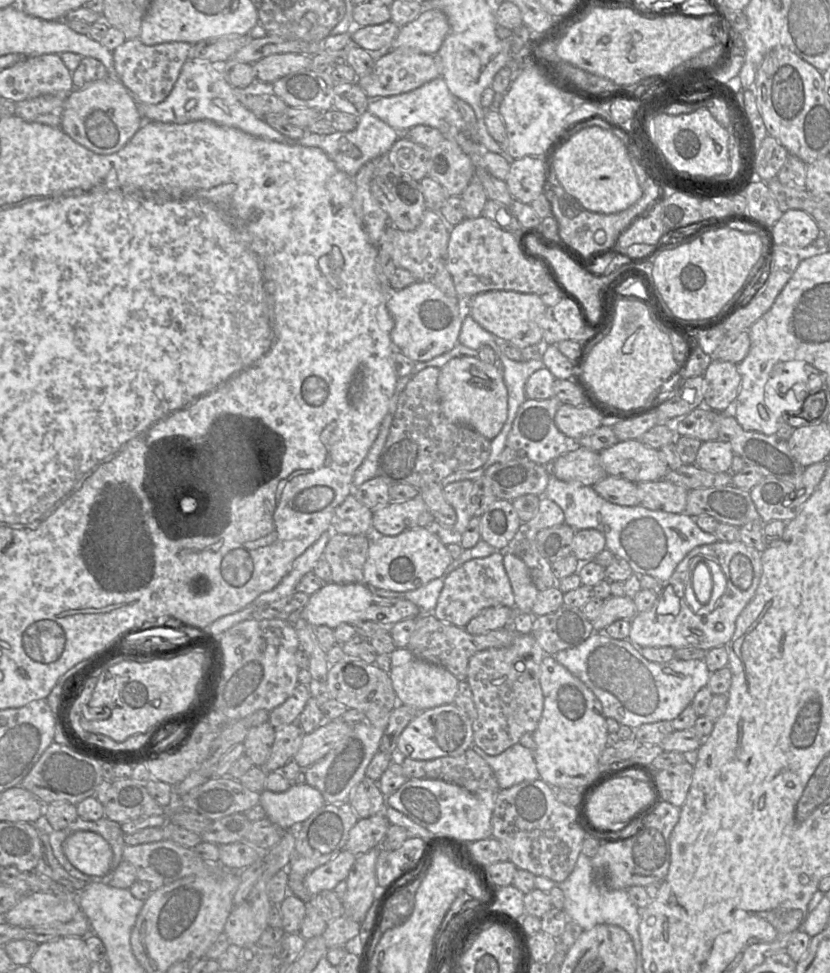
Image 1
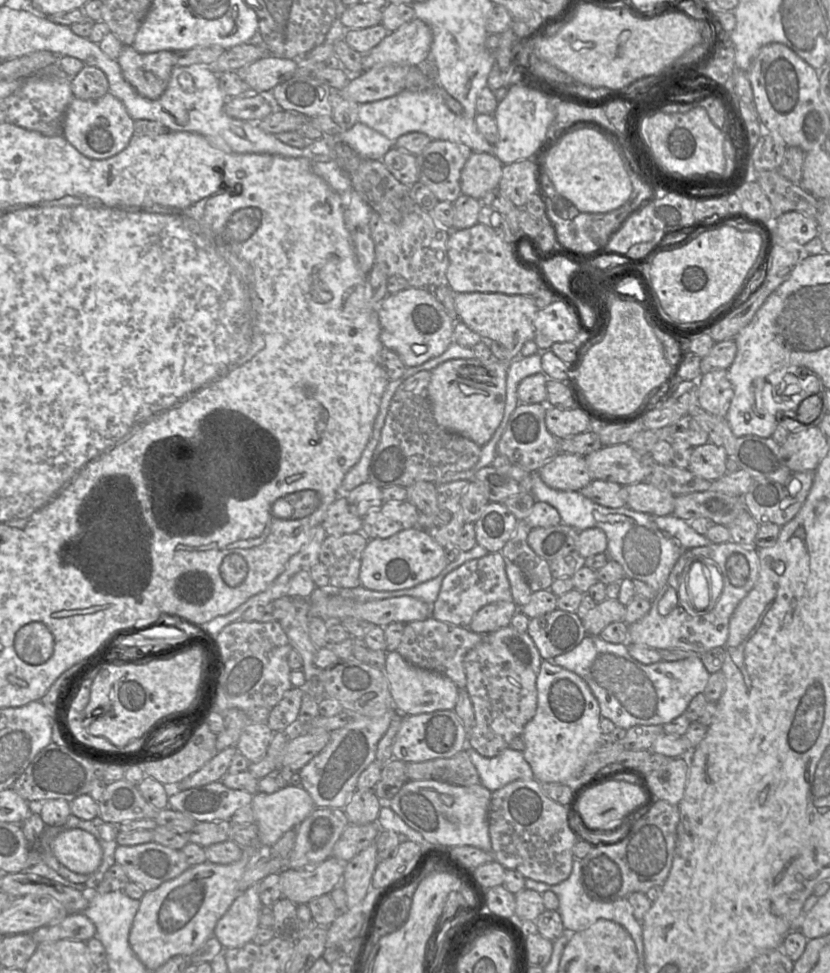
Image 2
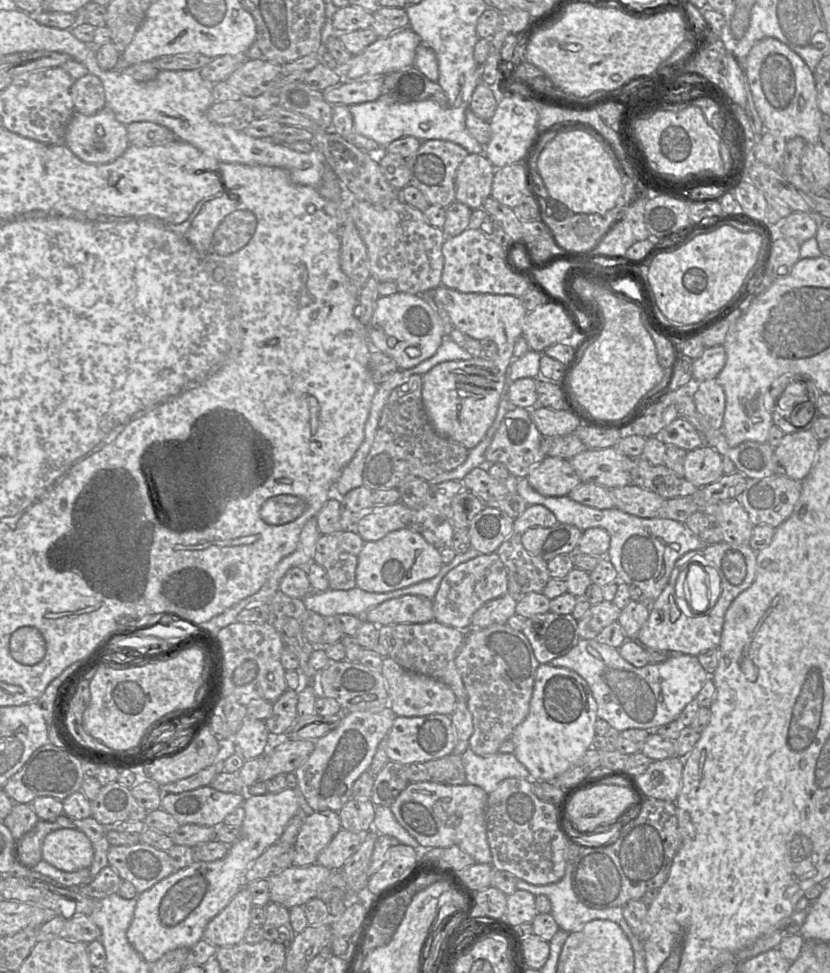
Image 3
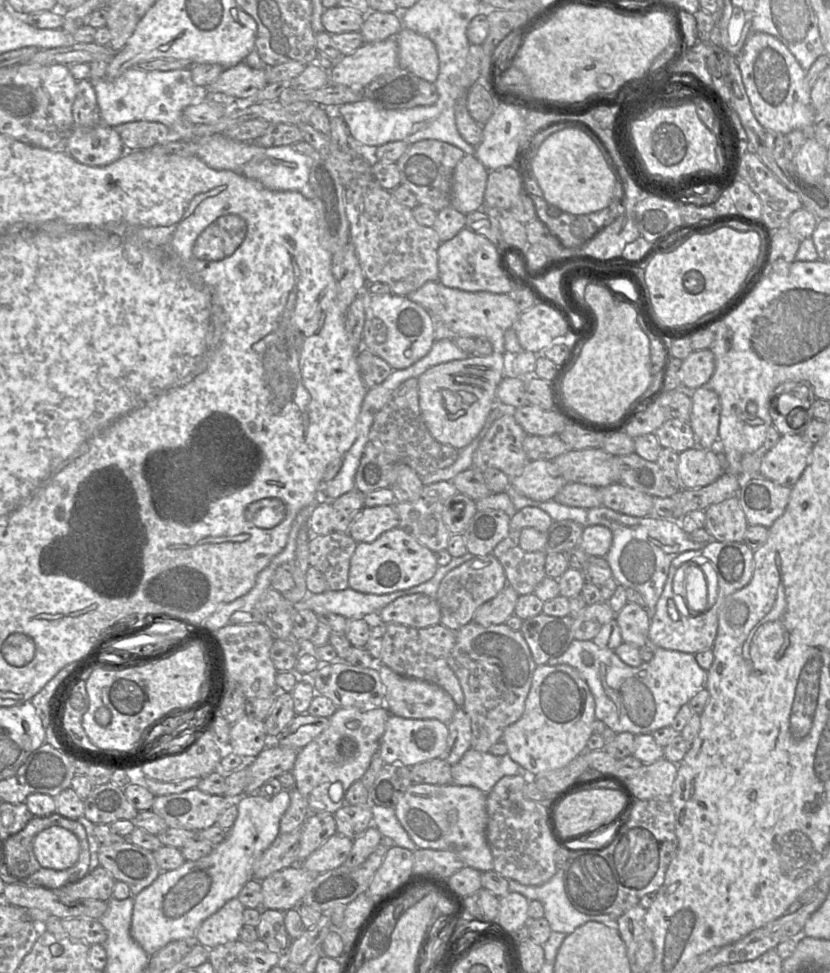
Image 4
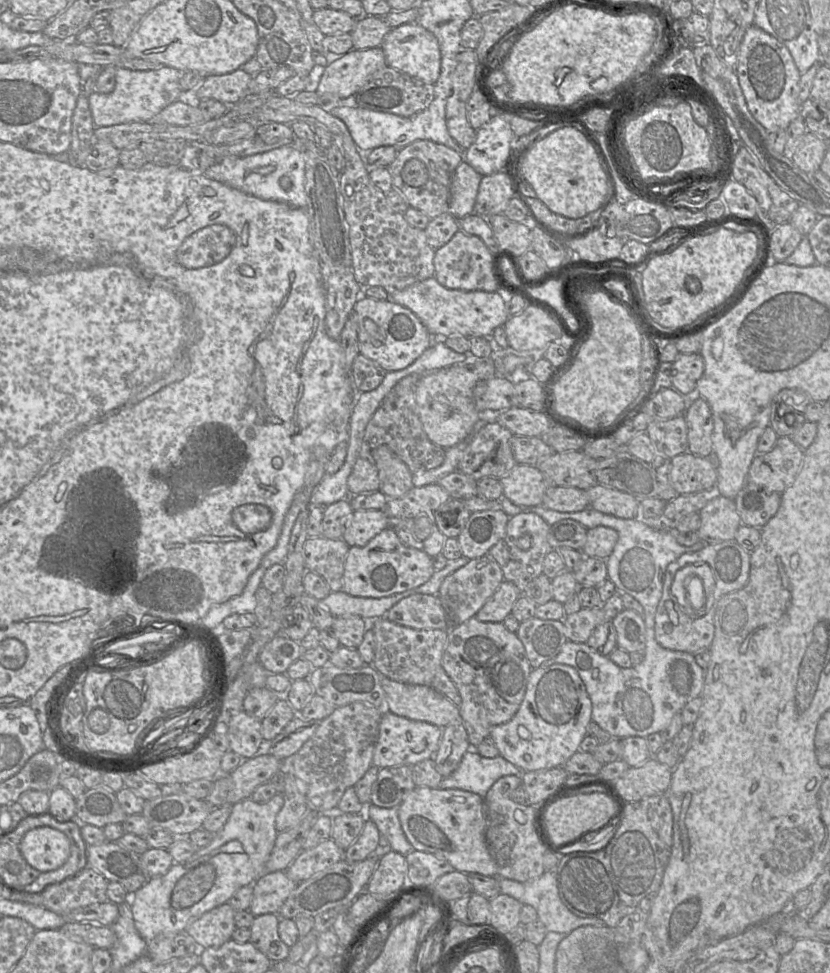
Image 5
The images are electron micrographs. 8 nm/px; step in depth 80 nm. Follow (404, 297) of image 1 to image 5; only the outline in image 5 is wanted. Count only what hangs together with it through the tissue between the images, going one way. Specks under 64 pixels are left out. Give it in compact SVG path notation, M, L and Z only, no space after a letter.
M361 295L352 311L358 325L359 353L377 362L387 372L402 370L412 364L428 347L429 332L410 309L389 299L377 300Z

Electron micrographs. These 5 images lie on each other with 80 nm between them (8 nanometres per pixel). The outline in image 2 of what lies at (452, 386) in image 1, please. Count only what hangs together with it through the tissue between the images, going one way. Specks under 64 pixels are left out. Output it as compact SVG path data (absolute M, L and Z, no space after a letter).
M477 358L450 359L431 371L428 387L434 418L444 430L466 437L479 446L486 444L502 421L506 399L506 374L511 361L489 362Z

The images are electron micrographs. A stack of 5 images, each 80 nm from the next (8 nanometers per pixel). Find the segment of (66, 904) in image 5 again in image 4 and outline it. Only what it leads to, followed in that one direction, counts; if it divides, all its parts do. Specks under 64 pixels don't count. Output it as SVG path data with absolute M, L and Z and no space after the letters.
M98 866L77 882L52 889L61 901L95 899L108 901L116 880L105 868Z

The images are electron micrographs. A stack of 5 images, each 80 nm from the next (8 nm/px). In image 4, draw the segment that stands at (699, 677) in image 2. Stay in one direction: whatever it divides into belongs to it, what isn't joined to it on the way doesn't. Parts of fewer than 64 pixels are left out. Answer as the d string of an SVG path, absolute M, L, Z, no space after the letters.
M573 640L568 649L559 657L550 659L546 665L569 665L574 667L586 681L595 700L595 717L603 721L608 728L619 734L630 732L634 735L652 733L658 729L670 726L680 710L703 690L706 685L707 671L697 663L695 654L657 648L649 662L643 662L638 667L625 664L614 650L601 648L593 640Z

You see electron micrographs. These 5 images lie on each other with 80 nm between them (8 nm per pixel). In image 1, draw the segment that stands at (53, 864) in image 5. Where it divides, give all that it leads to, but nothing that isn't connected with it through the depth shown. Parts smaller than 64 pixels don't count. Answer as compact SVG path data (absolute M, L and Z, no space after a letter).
M79 830L63 842L68 861L89 876L106 876L112 871L113 852L109 843L99 834Z

